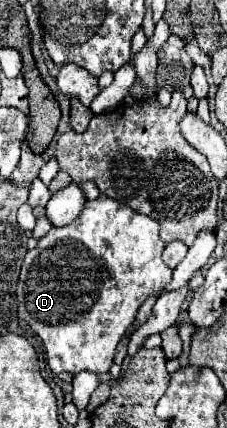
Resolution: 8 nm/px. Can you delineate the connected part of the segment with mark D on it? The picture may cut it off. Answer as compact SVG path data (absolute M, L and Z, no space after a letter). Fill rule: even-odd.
M106 195L88 201L82 213L66 227L52 227L38 247L26 253L22 263L16 296L17 315L42 339L46 351L46 363L52 373L106 373L112 367L116 345L134 323L140 305L170 281L172 269L164 265L162 249L164 241L158 235L158 221L132 211L116 199Z

